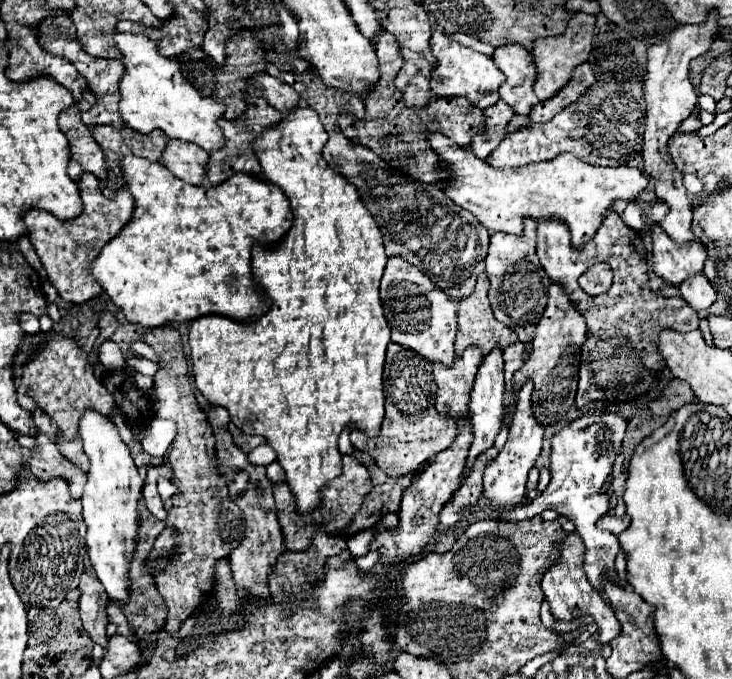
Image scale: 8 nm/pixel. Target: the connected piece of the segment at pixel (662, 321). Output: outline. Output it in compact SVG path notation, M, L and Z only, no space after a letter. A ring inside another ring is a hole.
M610 213L610 217L606 217L606 225L602 225L602 229L594 235L594 241L590 241L590 245L584 245L582 249L574 249L570 243L570 231L566 229L566 225L562 225L562 221L538 221L536 253L538 253L538 259L544 267L544 271L548 273L548 277L554 283L562 285L564 293L570 297L570 301L574 301L574 307L588 319L588 323L586 323L588 339L586 339L582 355L580 355L580 379L578 379L578 393L576 393L576 409L586 409L594 401L604 401L604 403L634 401L634 399L612 399L612 395L614 393L620 395L626 391L636 393L636 385L638 385L638 397L652 391L656 387L658 375L666 367L666 363L658 351L660 333L666 329L674 329L680 333L694 331L694 329L698 329L698 315L694 313L694 309L690 309L686 305L686 301L682 297L658 297L652 293L647 273L648 253L642 243L640 231L626 227L622 223L620 215ZM596 263L608 263L614 271L612 289L610 289L610 293L606 293L604 299L588 297L578 285L578 277Z

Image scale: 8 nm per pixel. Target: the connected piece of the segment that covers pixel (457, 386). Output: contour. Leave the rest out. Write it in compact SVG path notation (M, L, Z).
M466 349L466 353L458 357L452 367L434 363L432 373L438 385L436 409L440 415L448 415L454 421L466 417L470 391L480 363L482 363L482 353L478 353L478 349Z

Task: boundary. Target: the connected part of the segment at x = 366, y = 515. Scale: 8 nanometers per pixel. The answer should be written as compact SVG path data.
M354 451L354 457L366 465L366 469L370 471L372 477L372 491L366 497L366 501L362 503L362 509L358 513L358 517L354 517L354 521L350 523L350 533L360 533L364 529L372 529L378 525L378 521L386 515L386 513L396 513L402 493L410 487L410 479L408 477L400 477L400 479L390 479L382 473L382 469L378 469L378 465L374 465L374 459L368 457L366 453Z

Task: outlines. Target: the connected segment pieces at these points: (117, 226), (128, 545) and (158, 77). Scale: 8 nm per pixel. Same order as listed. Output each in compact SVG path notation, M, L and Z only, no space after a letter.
M84 173L78 185L84 201L84 211L76 219L58 221L52 213L46 213L40 209L24 217L24 223L28 227L28 237L48 273L52 287L56 287L58 295L66 303L76 303L76 305L86 303L102 293L102 287L98 285L98 281L92 277L92 271L90 271L92 261L100 255L102 247L110 239L114 239L118 231L122 231L122 227L130 221L134 213L134 197L128 189L122 189L116 193L114 199L108 199L102 193L100 181L90 173L88 175Z
M84 413L80 421L80 439L84 443L84 453L90 457L88 483L82 495L84 521L88 525L86 547L88 557L94 567L98 581L104 585L108 599L116 603L130 601L130 561L138 541L140 511L138 501L142 497L142 477L134 465L128 447L122 443L118 429L112 419L100 413Z
M116 33L114 41L122 51L122 63L126 67L126 73L120 81L120 113L128 127L142 135L162 129L170 139L196 143L208 153L214 153L226 145L226 139L218 127L218 119L226 111L222 101L200 95L200 91L184 79L180 63L162 57L156 43L148 37Z

